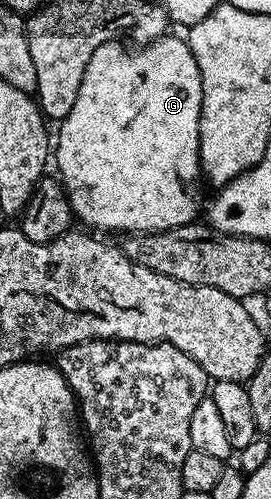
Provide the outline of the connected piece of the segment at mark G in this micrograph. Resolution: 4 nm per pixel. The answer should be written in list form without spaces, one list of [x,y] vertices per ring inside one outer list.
[[[164,35],[150,41],[147,45],[132,47],[122,40],[110,41],[89,59],[89,67],[85,67],[85,75],[81,79],[81,91],[77,91],[77,103],[73,103],[73,111],[58,126],[59,141],[53,145],[53,165],[56,165],[58,176],[66,190],[71,204],[71,212],[79,217],[92,230],[116,229],[122,235],[142,235],[165,229],[175,229],[178,225],[190,225],[196,220],[195,212],[199,209],[199,181],[201,185],[201,170],[199,168],[199,120],[203,106],[203,84],[201,71],[197,67],[197,59],[193,59],[193,51],[188,47],[182,36]]]

